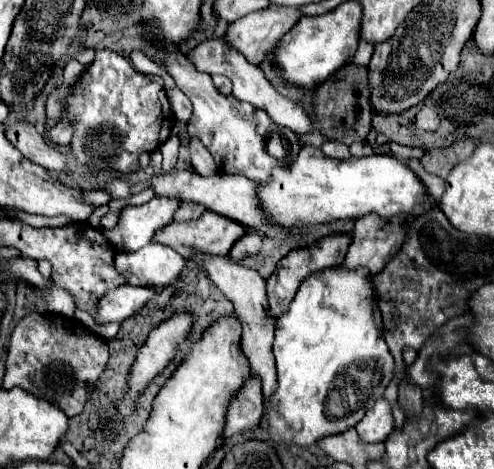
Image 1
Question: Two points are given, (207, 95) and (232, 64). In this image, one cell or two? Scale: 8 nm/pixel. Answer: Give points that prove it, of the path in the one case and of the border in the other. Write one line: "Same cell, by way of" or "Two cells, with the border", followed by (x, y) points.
Two cells, with the border (186, 53), (189, 62), (192, 62), (196, 66), (196, 69), (199, 69), (201, 72), (208, 73), (212, 76)

